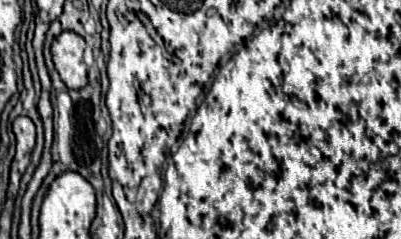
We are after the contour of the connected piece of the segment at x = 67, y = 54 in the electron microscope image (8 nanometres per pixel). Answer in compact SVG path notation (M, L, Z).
M64 30L60 36L52 42L52 60L54 66L62 78L62 82L70 90L80 90L88 84L86 76L86 64L82 60L82 52L86 48L86 42L76 32Z

